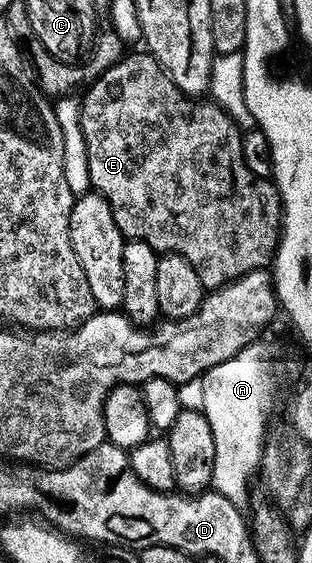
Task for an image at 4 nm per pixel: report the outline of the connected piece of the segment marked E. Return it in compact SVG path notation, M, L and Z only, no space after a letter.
M147 53L125 54L124 58L114 64L106 74L101 75L99 79L93 79L84 93L84 99L79 100L80 128L82 137L86 141L86 157L92 182L91 190L108 202L114 213L114 221L125 240L137 239L150 245L158 253L175 253L186 257L186 261L190 261L190 265L194 265L194 273L198 273L198 281L202 281L202 285L206 289L225 287L238 277L251 271L267 268L271 264L280 240L280 216L282 214L280 192L277 191L276 184L271 178L263 179L250 173L250 169L242 157L241 128L236 126L235 121L224 112L219 103L215 101L200 103L204 101L184 95L182 89L178 89L172 78L162 69L160 62Z

